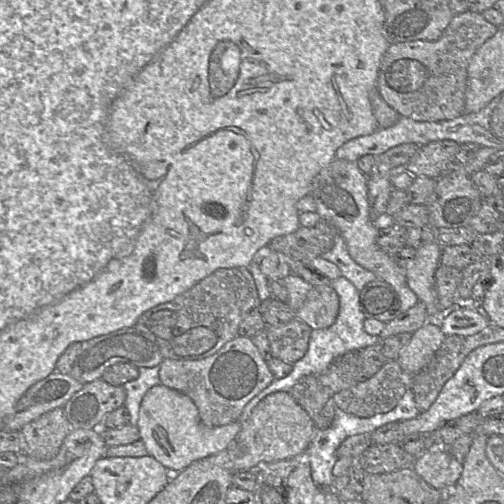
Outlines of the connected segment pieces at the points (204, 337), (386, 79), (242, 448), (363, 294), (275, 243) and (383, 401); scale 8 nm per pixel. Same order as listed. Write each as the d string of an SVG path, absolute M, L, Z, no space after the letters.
M246 267L219 269L173 300L143 313L134 327L158 345L164 359L201 360L238 336L240 322L260 303Z
M480 13L454 14L439 39L390 44L381 58L376 91L400 116L415 121L442 121L464 113L467 68L477 49L498 30Z
M277 391L269 394L252 410L249 419L241 424L236 439L226 449L230 457L229 471L232 473L255 471L256 473L256 469L262 464L291 458L301 458L310 445L315 432L316 427L313 420L288 392Z
M375 279L359 291L361 311L366 319L375 319L384 324L400 314L400 301L394 288Z
M325 220L319 221L312 227L300 226L292 233L281 235L272 239L266 247L255 253L251 262L255 262L259 265L261 260L271 250L280 252L285 256L288 264L290 265L291 273L298 276L298 270L301 266L310 264L313 259L320 257L320 255L332 249L335 242L335 236L337 234L337 229Z
M396 360L387 361L380 370L369 379L336 393L333 397L334 415L338 408L361 418L393 410L407 390L412 389L414 375L402 370Z

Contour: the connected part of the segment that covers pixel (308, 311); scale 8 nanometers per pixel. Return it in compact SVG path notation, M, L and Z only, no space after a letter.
M331 285L313 286L302 306L295 311L296 318L312 329L330 327L339 312L339 298Z

